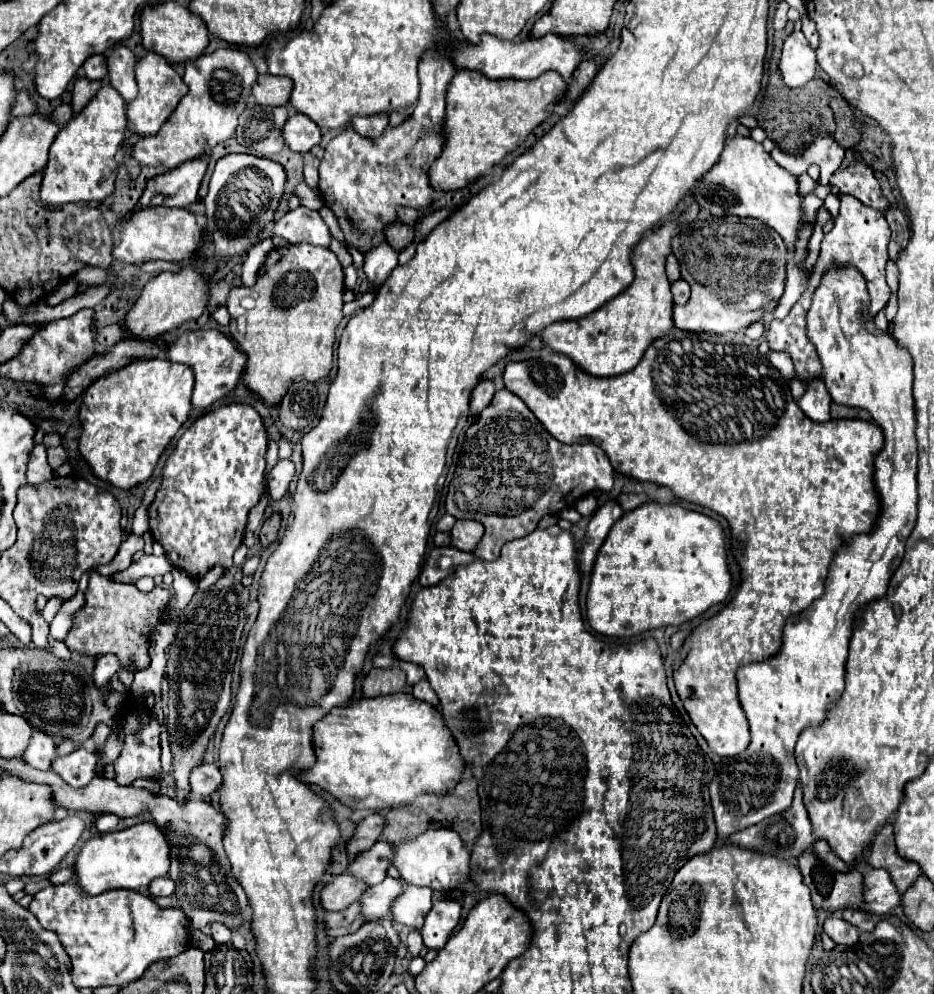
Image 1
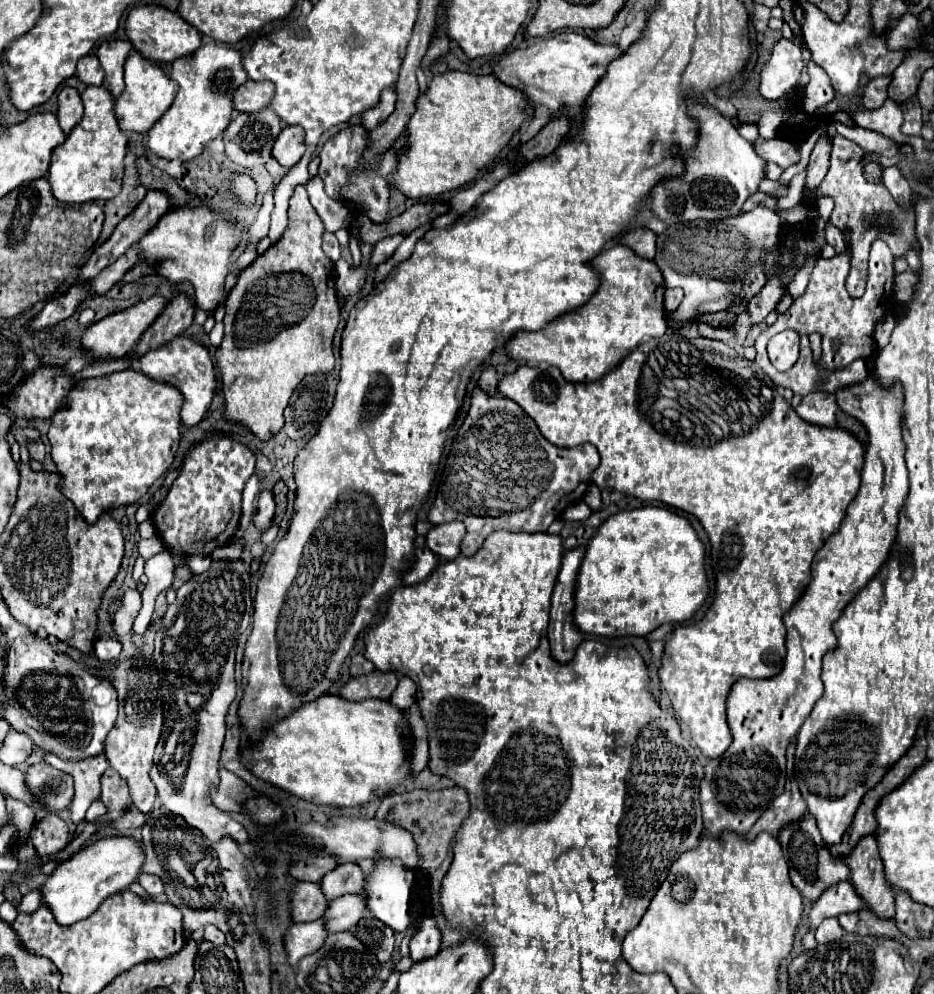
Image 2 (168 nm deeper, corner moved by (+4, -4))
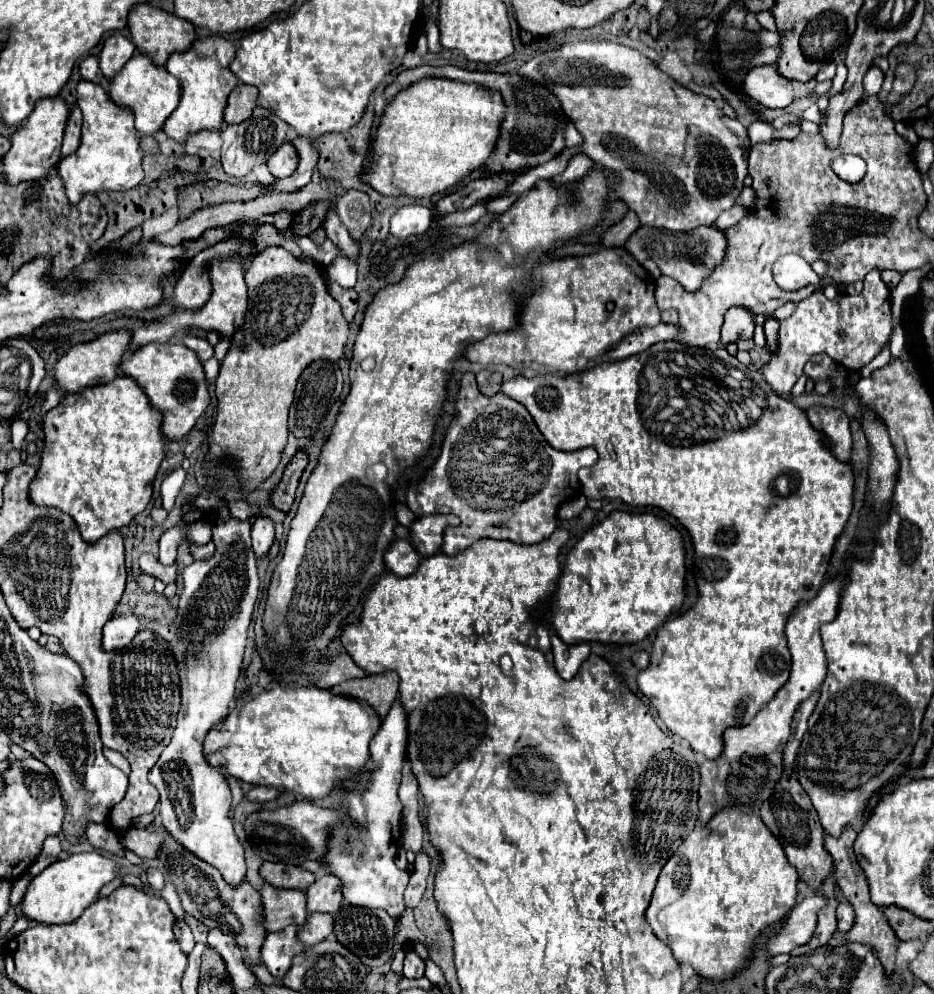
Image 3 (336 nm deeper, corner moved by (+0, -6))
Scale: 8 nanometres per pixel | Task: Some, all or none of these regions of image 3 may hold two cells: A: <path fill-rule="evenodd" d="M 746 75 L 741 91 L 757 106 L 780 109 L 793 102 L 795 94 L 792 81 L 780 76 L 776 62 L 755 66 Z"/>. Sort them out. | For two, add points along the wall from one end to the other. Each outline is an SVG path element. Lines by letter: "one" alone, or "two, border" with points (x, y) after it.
A: one

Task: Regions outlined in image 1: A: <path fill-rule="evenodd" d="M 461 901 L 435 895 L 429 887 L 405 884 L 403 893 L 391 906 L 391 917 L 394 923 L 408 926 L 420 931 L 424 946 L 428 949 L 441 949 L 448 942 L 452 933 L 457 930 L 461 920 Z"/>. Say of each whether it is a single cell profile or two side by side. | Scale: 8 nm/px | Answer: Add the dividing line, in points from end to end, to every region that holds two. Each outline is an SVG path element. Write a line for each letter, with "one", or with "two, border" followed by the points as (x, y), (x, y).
A: two, border (435, 895), (431, 901), (430, 909), (424, 917), (420, 931)

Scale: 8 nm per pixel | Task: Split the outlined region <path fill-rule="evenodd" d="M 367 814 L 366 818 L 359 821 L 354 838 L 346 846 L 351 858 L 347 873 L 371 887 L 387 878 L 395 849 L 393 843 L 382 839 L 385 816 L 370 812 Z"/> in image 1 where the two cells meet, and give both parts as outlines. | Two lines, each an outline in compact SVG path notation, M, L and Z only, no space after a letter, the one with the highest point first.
M367 812L367 814L366 818L359 821L354 838L346 846L350 858L354 858L357 854L365 852L375 842L382 840L384 824L386 822L385 816L370 812Z
M378 840L371 848L351 858L348 874L367 883L368 887L377 885L387 878L387 870L395 853L394 844L387 840Z

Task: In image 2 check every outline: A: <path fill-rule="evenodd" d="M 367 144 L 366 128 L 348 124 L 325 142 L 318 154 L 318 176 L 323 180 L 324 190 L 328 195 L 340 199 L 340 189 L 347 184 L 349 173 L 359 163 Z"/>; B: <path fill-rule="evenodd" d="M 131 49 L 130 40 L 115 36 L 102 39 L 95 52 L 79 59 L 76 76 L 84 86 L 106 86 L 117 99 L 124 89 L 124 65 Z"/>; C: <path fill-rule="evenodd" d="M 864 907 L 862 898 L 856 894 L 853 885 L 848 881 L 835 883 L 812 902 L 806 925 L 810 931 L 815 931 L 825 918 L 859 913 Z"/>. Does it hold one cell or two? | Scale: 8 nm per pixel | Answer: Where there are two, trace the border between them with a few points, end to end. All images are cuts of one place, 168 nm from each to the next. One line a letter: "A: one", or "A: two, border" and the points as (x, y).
A: one
B: two, border (95, 52), (104, 74), (104, 84)
C: one

